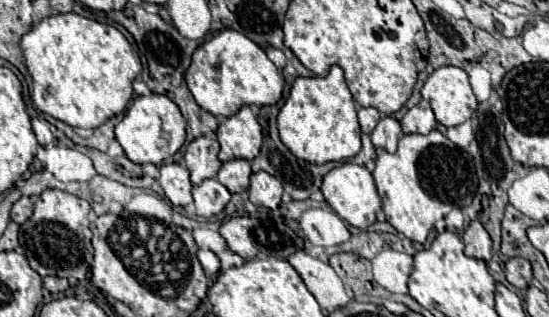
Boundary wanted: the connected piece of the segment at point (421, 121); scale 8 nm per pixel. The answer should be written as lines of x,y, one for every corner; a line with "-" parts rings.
416,105
416,107
408,109
408,113
400,121
400,125
402,125
404,133
422,133
422,135
426,135
436,127
436,119
434,119
432,109

